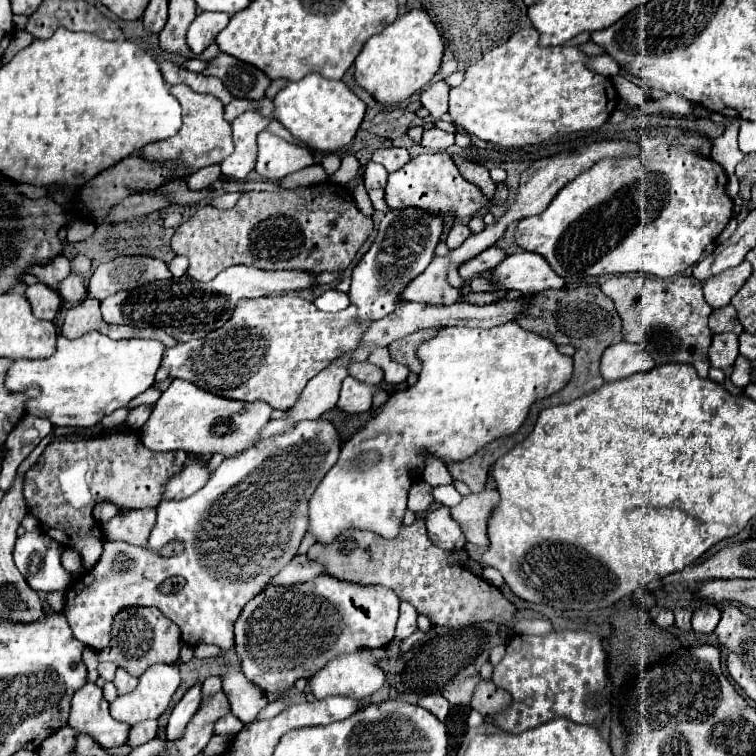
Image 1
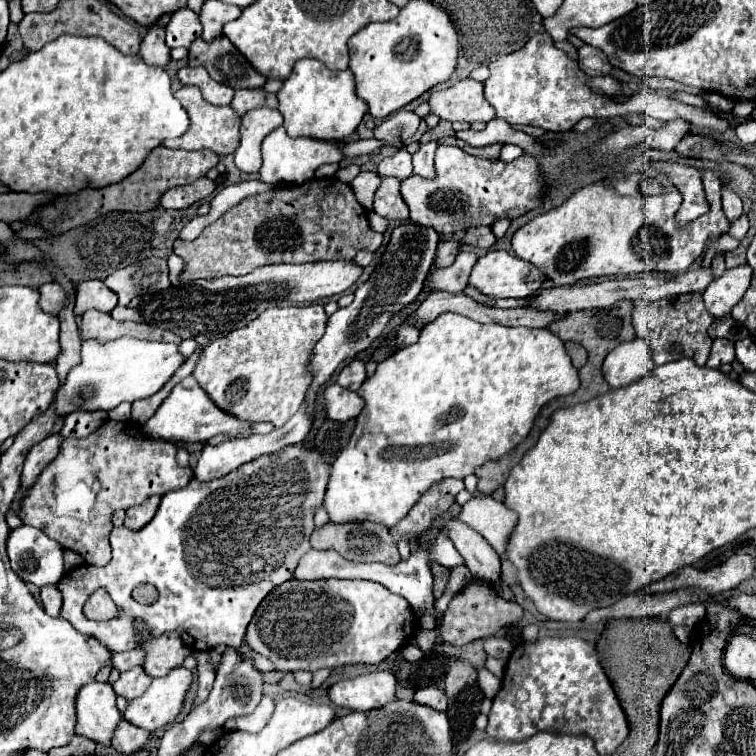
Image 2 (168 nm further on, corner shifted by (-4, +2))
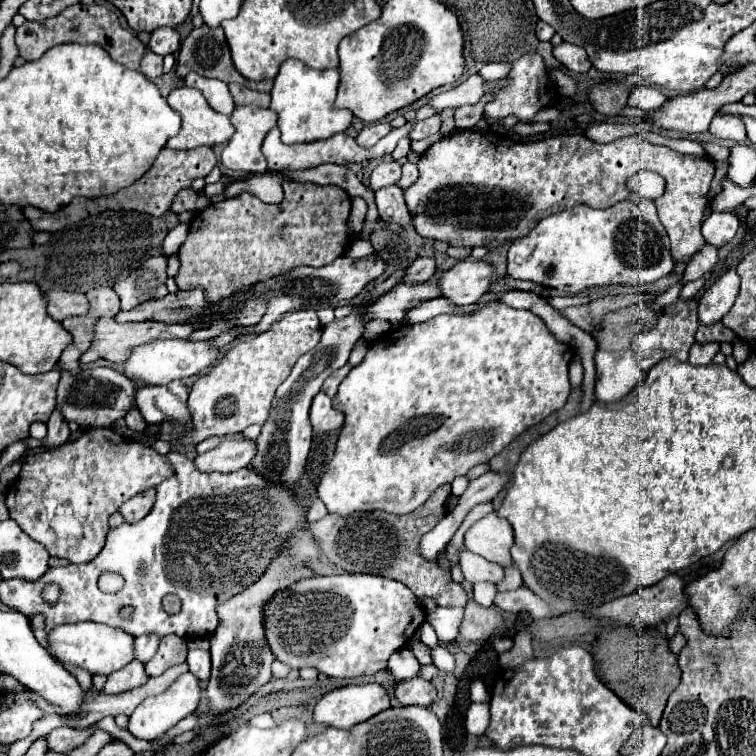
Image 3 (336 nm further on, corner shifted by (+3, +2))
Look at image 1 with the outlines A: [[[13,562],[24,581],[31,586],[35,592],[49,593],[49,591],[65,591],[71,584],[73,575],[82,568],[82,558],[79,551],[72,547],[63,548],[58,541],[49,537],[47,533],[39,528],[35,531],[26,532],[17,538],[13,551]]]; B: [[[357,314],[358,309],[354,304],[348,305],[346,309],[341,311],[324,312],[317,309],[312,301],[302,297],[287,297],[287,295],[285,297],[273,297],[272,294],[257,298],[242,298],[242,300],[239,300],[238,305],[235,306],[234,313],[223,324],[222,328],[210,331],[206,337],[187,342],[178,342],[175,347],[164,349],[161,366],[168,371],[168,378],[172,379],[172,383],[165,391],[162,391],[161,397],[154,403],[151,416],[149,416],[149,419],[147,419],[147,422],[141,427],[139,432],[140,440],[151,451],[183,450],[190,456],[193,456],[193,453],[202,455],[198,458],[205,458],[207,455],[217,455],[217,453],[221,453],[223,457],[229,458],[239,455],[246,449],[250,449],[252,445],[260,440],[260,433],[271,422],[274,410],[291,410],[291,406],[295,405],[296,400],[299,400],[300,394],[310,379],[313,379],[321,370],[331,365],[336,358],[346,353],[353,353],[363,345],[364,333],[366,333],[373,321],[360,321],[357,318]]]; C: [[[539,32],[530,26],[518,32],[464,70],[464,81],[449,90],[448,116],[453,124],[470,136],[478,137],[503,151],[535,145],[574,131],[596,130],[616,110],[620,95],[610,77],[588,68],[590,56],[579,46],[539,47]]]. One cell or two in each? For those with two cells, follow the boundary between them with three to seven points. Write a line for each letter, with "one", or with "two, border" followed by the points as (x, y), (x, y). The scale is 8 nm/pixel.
A: two, border (64, 548), (61, 553), (61, 565), (72, 575)
B: two, border (172, 380), (183, 378), (226, 398), (247, 401), (262, 399), (274, 409)
C: one

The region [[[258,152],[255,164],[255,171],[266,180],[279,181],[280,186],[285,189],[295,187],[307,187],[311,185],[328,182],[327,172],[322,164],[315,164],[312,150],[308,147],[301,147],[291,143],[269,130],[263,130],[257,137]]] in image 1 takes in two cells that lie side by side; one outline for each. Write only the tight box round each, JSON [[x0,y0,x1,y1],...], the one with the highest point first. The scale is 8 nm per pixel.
[[255,130,314,181],[279,163,328,189]]

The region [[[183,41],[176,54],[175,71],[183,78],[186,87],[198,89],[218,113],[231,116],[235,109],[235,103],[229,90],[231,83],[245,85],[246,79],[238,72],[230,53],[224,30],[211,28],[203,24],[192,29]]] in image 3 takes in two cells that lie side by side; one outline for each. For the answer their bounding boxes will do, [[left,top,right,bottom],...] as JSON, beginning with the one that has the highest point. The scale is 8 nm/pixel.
[[175,24,247,86],[183,71,235,116]]

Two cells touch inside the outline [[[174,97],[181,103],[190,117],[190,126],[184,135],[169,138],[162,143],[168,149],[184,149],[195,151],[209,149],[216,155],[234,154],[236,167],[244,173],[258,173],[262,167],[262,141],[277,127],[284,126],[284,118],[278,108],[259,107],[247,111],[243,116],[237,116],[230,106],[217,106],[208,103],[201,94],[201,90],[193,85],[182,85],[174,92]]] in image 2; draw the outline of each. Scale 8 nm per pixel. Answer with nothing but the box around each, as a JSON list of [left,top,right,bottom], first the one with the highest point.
[[162,85,241,155],[235,107,284,173]]

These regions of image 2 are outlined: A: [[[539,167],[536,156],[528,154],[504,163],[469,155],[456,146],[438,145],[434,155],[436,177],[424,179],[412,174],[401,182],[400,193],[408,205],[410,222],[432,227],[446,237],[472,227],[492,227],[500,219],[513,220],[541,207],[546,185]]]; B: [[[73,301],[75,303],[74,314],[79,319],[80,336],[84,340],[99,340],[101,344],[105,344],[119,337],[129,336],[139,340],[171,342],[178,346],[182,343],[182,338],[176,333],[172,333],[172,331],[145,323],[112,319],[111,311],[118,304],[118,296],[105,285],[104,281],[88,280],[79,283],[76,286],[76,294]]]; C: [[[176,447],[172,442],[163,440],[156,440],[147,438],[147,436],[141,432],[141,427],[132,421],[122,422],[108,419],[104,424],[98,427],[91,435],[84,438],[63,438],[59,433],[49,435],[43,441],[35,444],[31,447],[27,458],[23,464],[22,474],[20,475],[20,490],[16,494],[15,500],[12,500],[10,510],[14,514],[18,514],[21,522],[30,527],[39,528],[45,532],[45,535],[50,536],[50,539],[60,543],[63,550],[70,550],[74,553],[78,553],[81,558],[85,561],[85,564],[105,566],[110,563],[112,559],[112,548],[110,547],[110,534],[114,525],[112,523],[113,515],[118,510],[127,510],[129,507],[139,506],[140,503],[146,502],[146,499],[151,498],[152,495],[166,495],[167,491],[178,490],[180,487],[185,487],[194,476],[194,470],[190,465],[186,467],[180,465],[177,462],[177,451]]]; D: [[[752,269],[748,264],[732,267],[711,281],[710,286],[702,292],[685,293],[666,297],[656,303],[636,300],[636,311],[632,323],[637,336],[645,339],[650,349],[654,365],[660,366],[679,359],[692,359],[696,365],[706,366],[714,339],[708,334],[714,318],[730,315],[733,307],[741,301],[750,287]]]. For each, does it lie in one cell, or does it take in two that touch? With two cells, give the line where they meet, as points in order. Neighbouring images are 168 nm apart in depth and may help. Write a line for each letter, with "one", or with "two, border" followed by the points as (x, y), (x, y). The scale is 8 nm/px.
A: one
B: two, border (110, 314), (91, 308), (79, 319)
C: two, border (64, 438), (58, 453), (40, 471), (25, 493), (17, 509), (18, 513)
D: two, border (702, 292), (701, 296), (704, 307), (713, 318)

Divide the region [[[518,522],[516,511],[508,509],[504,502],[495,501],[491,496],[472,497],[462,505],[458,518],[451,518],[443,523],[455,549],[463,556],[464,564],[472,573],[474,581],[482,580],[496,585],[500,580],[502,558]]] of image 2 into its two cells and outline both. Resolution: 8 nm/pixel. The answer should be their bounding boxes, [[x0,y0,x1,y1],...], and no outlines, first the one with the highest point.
[[458,495,518,557],[443,518,502,585]]

